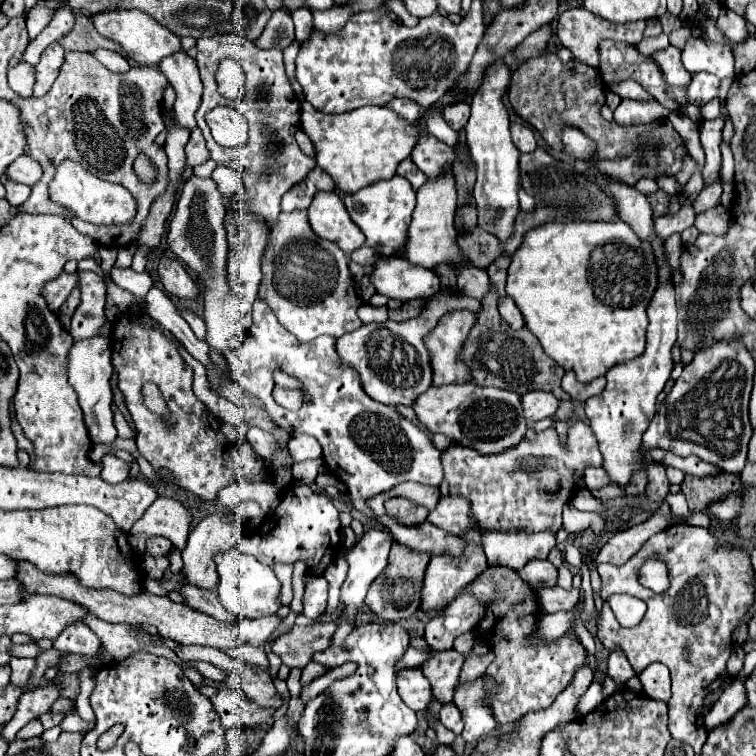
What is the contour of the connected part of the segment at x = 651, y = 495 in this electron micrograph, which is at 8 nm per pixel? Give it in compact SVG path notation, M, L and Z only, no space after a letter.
M654 463L648 467L648 485L646 485L646 497L650 501L664 501L668 495L670 481L666 477L666 467L662 463Z

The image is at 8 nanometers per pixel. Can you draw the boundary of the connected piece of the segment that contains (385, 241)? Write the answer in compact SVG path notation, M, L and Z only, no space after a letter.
M394 175L392 179L376 181L356 193L348 193L342 197L344 207L350 219L362 229L366 235L366 245L372 247L378 255L390 257L394 255L406 241L406 231L412 219L412 211L416 207L416 193L408 179Z

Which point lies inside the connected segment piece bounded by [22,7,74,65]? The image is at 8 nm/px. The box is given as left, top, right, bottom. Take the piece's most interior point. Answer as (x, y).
(62, 21)

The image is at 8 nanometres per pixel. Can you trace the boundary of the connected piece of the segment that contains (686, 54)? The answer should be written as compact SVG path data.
M690 37L686 49L682 51L682 63L692 75L698 71L708 71L718 79L734 77L734 55L730 45Z

